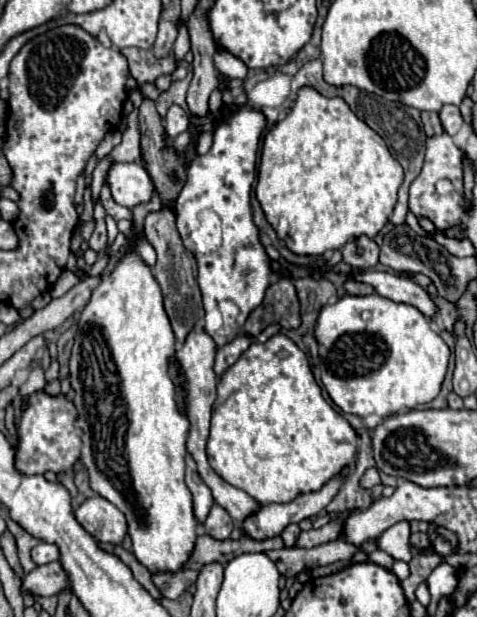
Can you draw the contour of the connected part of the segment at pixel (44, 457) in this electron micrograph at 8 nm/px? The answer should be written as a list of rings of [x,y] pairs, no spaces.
[[[44,391],[30,395],[30,407],[22,413],[20,421],[20,443],[16,447],[16,467],[26,475],[46,471],[72,473],[72,465],[80,457],[80,429],[74,425],[76,407],[64,395],[50,397]]]

